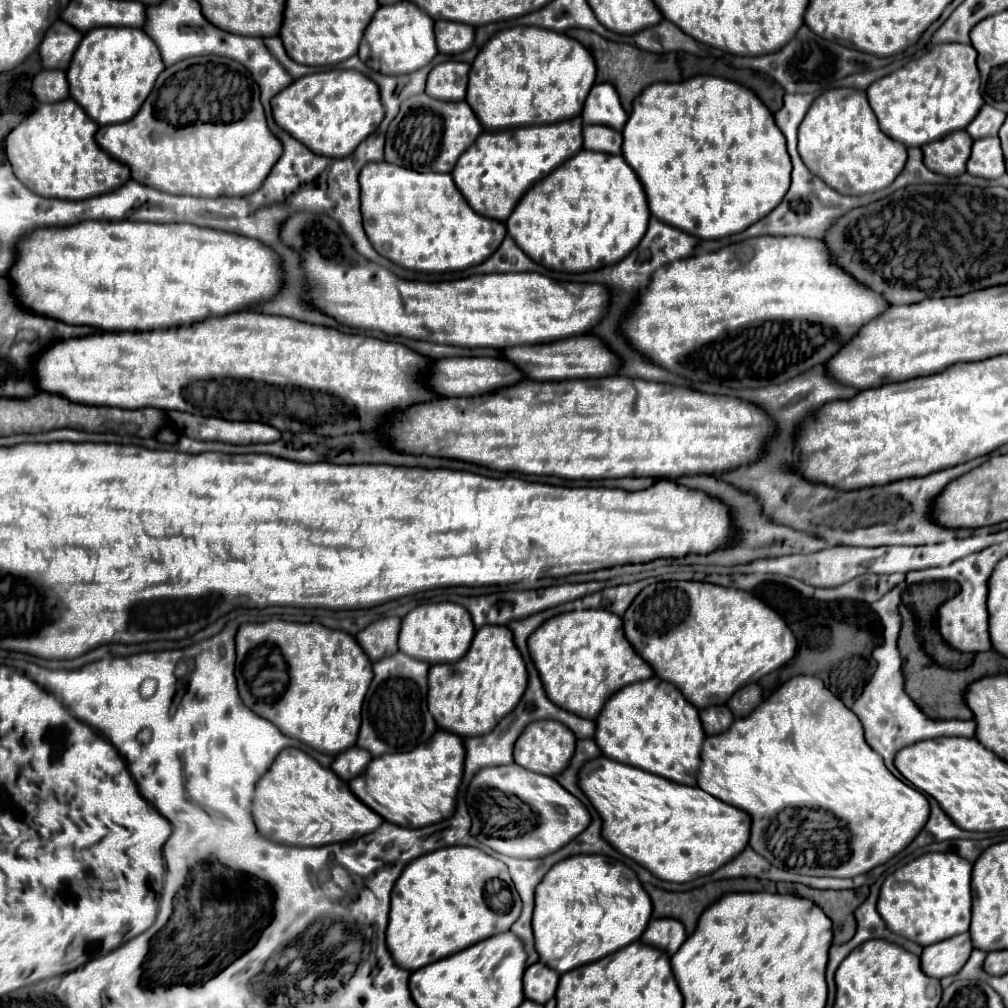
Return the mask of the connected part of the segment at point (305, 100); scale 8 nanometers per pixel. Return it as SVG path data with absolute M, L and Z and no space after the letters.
M328 70L328 72L314 72L304 78L298 78L288 88L278 92L278 96L274 96L272 100L272 114L280 128L284 128L296 140L302 140L306 148L310 148L312 152L322 154L322 156L344 158L350 152L354 152L354 148L380 126L384 118L384 106L380 100L380 88L374 86L374 82L362 72Z

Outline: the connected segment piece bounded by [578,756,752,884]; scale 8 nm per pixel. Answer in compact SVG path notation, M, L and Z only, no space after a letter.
M606 756L588 760L580 770L578 784L604 822L602 836L606 836L606 840L620 854L632 858L660 880L680 884L680 882L690 882L694 878L706 876L718 870L720 866L728 864L748 846L750 826L752 826L750 814L746 814L736 806L724 804L722 800L716 800L714 796L710 796L700 788L674 784L662 776L644 772L634 766L626 766L622 762L614 762Z

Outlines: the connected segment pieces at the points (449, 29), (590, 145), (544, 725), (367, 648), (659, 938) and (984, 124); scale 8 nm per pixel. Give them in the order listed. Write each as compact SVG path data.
M438 20L436 22L436 44L442 54L460 54L474 44L476 30L468 24Z
M584 126L584 148L606 154L620 154L622 134L608 126Z
M542 720L542 722L532 722L530 726L526 726L522 736L516 740L514 760L516 760L516 764L530 768L538 774L558 776L568 768L568 764L574 756L574 750L576 750L576 736L568 726L564 726L562 722L556 722L556 720Z
M392 616L392 618L378 620L356 634L358 644L362 644L364 652L370 656L372 662L398 652L400 624L402 620L398 616Z
M660 918L660 920L650 920L650 924L644 930L640 940L648 946L674 954L684 944L686 932L684 932L682 922L678 922L674 918Z
M984 104L980 108L978 116L966 128L966 132L974 140L980 140L980 138L986 138L986 136L998 136L998 130L1004 124L1004 118L1006 118L1004 112L998 112L996 108L990 108L988 104Z

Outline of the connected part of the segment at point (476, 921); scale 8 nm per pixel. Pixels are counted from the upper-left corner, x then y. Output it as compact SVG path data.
M472 846L440 848L412 860L396 880L386 944L394 962L414 972L478 942L478 938L506 932L518 920L520 910L522 902L504 862Z

